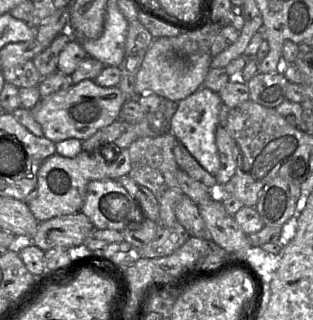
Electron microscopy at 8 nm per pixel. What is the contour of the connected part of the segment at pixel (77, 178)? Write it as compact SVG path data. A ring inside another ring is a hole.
M104 143L95 151L82 150L73 158L66 158L54 154L47 158L40 166L37 174L37 188L35 196L27 203L35 219L40 223L54 217L70 215L81 210L86 197L87 185L94 180L117 180L128 176L131 169L128 148L121 149L114 143ZM101 148L114 150L114 161L106 163L101 156Z

